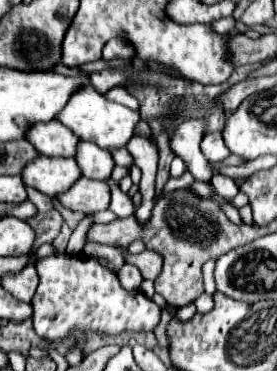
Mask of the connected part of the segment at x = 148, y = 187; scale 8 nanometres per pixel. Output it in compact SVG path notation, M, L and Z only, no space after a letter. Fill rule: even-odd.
M134 135L130 139L130 145L126 145L126 149L132 153L134 165L138 165L142 169L140 191L142 191L144 199L136 211L136 217L138 217L138 221L144 223L150 217L150 211L154 207L154 179L156 179L156 165L158 165L156 143L152 137Z

